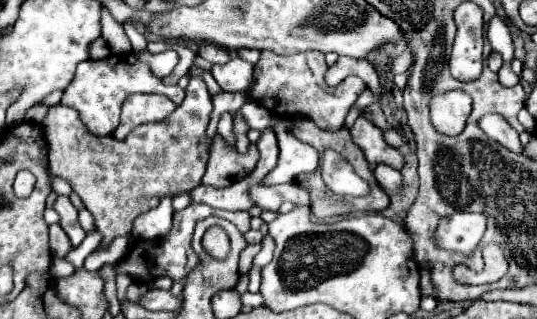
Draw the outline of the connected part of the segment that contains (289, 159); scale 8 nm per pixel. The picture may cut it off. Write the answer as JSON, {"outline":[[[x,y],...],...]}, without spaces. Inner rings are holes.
{"outline":[[[276,117],[276,127],[274,129],[282,129],[280,137],[280,159],[274,171],[270,171],[264,177],[264,185],[278,185],[278,183],[286,183],[286,181],[294,181],[300,173],[306,173],[306,161],[308,161],[308,173],[314,171],[318,167],[320,155],[314,147],[298,141],[294,137],[294,133],[290,131],[292,121]]]}

